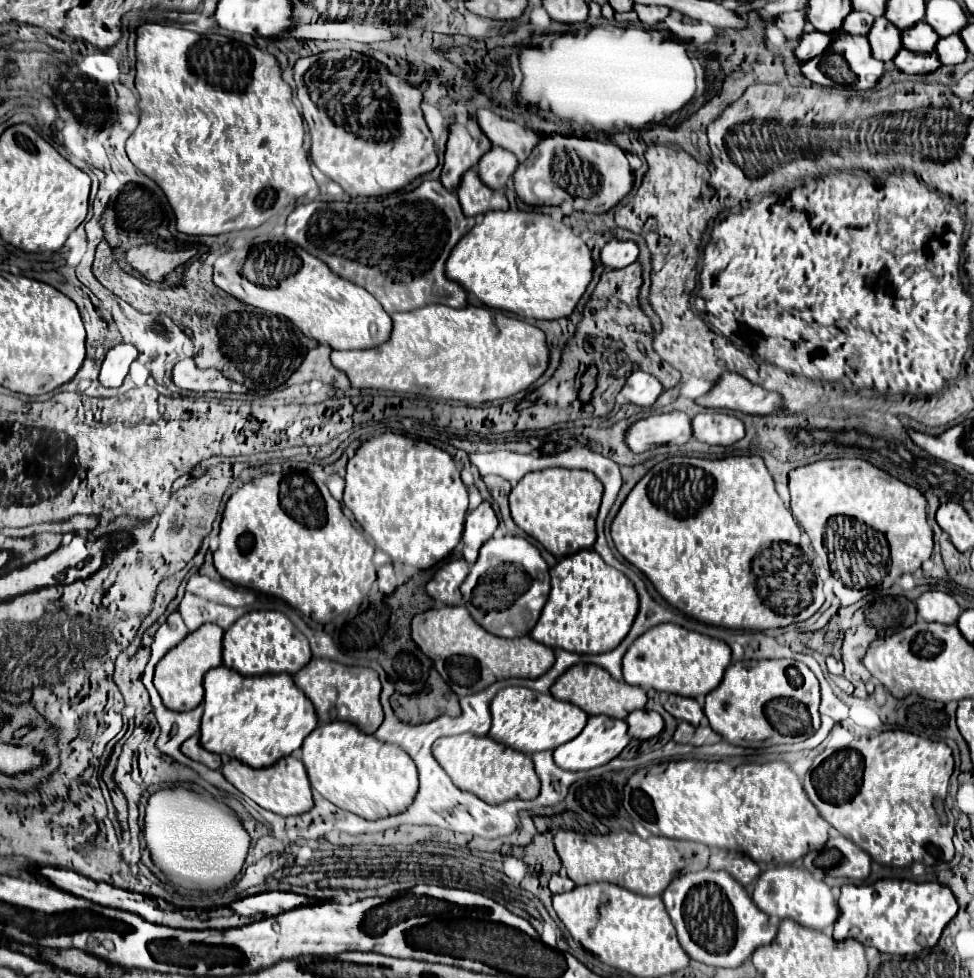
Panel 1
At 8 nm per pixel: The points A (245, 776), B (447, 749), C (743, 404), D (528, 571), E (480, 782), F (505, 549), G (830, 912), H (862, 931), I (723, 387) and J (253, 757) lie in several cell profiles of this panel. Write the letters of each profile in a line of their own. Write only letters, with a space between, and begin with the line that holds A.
A
B E
C I
D F
G
H
J

